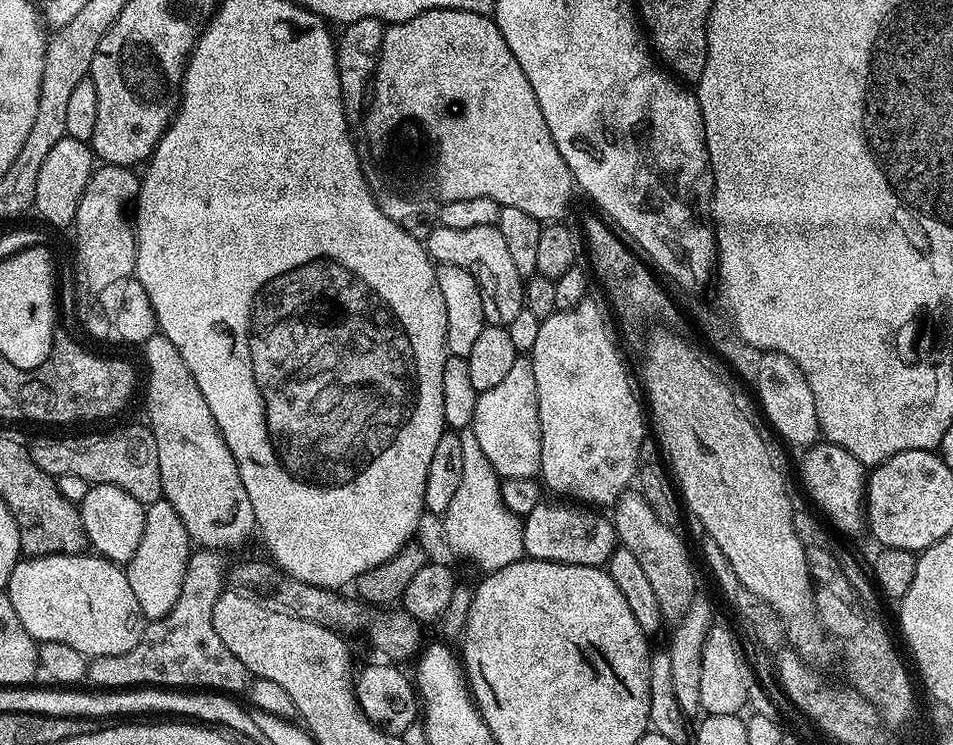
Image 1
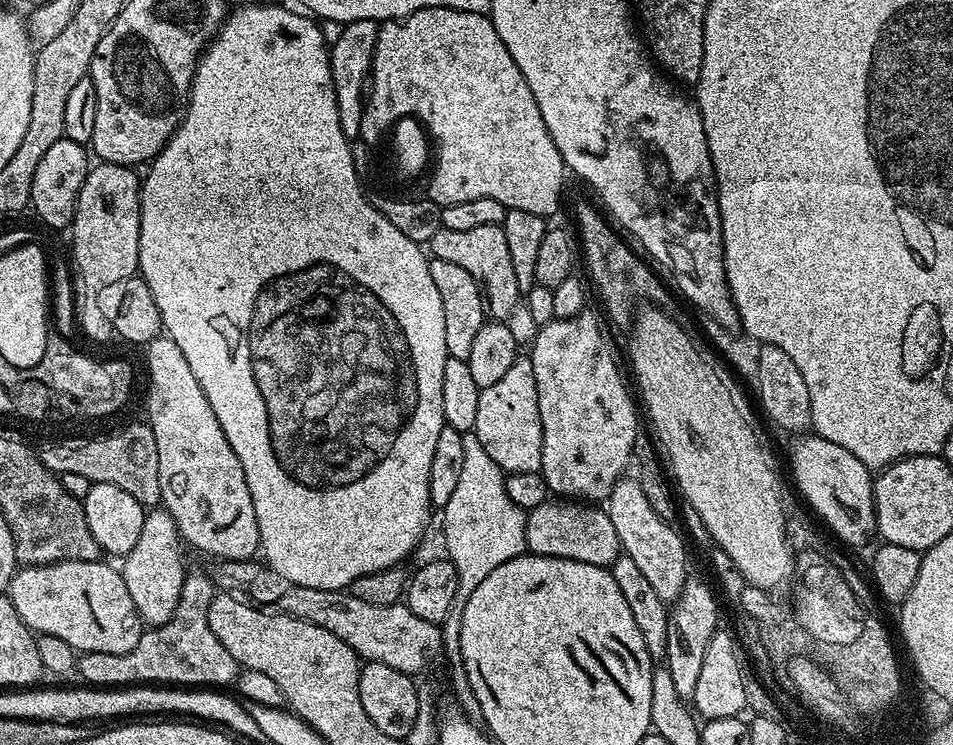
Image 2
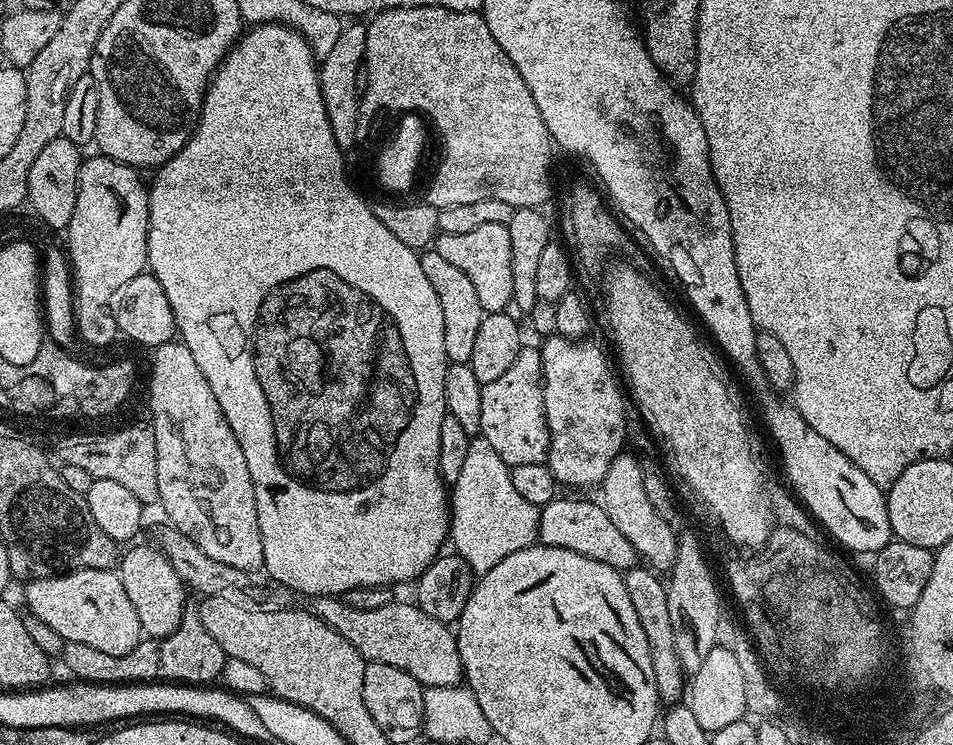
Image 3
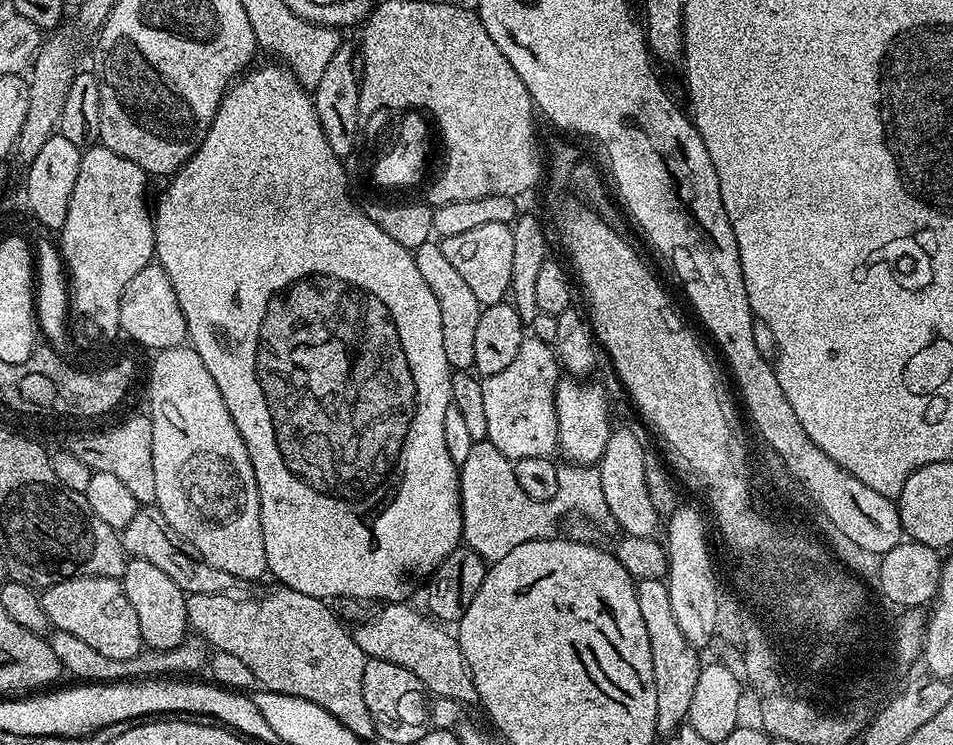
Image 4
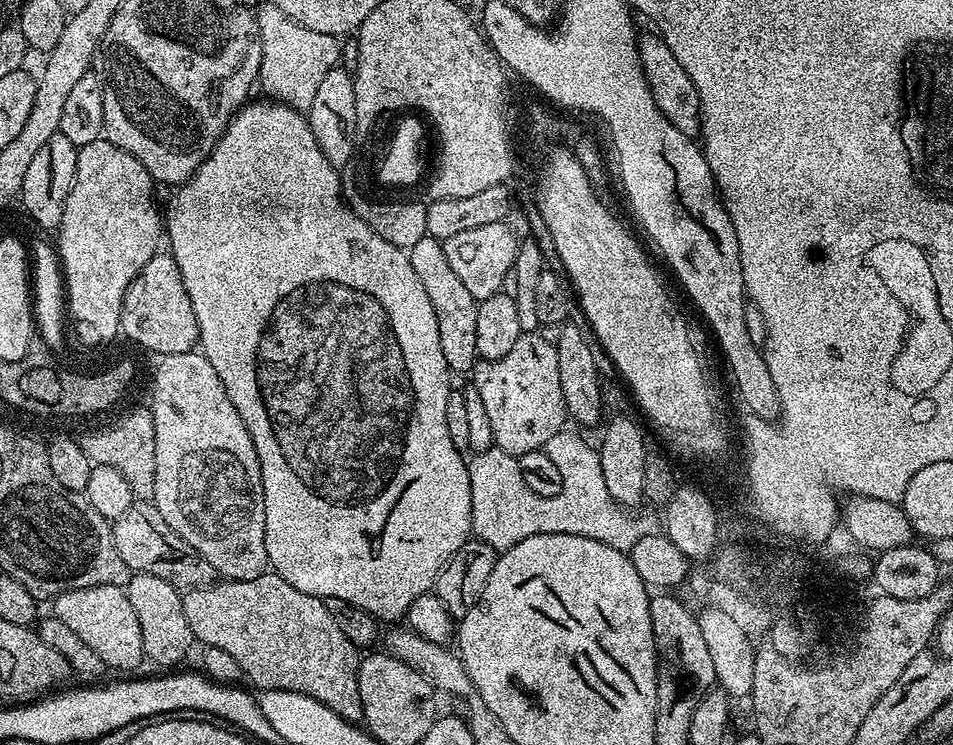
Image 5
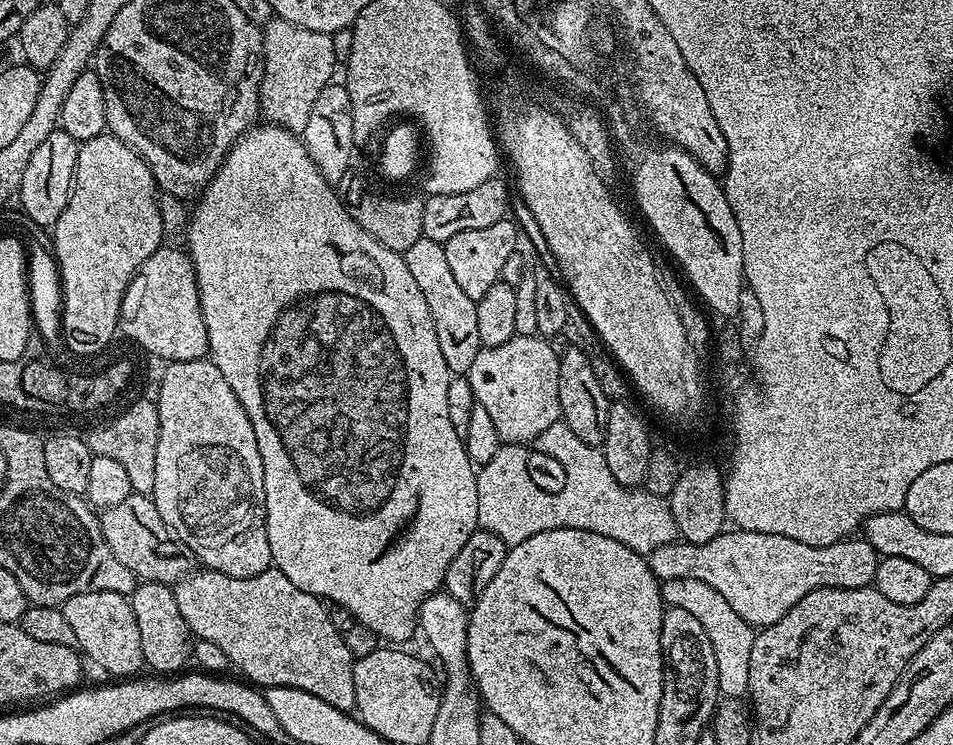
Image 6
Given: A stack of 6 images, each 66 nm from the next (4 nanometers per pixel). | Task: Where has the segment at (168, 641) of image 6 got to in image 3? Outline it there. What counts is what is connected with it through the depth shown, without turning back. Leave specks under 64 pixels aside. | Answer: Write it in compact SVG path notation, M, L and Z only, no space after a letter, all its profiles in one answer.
M133 543L128 553L121 555L118 560L118 575L126 594L138 613L140 631L145 637L160 640L163 636L174 634L182 622L186 605L184 605L184 592L186 586L182 578L174 570L174 566L160 551L159 547L148 544Z

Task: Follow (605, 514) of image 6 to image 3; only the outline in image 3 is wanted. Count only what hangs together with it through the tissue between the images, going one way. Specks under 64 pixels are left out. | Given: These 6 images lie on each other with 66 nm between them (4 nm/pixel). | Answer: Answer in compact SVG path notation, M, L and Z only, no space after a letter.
M484 436L471 437L458 482L450 488L450 544L477 577L494 570L502 558L538 540L540 509L514 490L511 473L510 465L494 454L494 446Z

